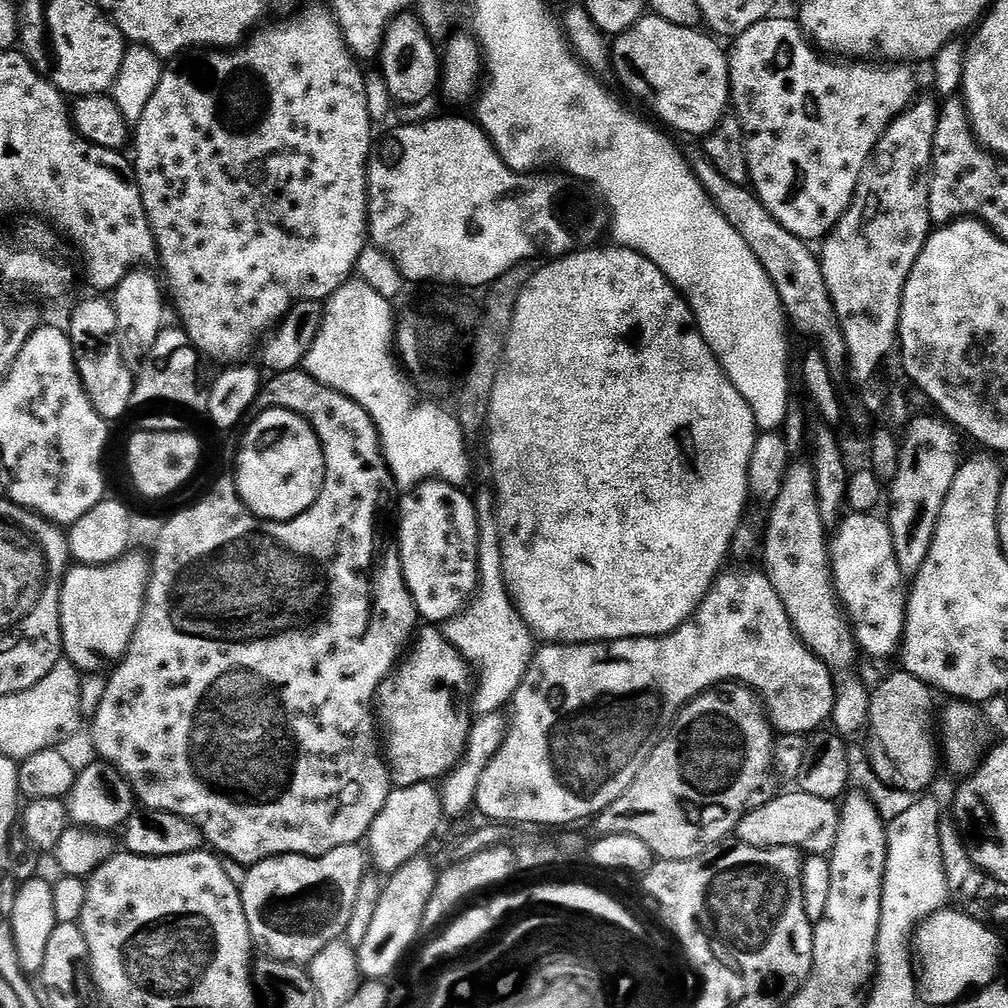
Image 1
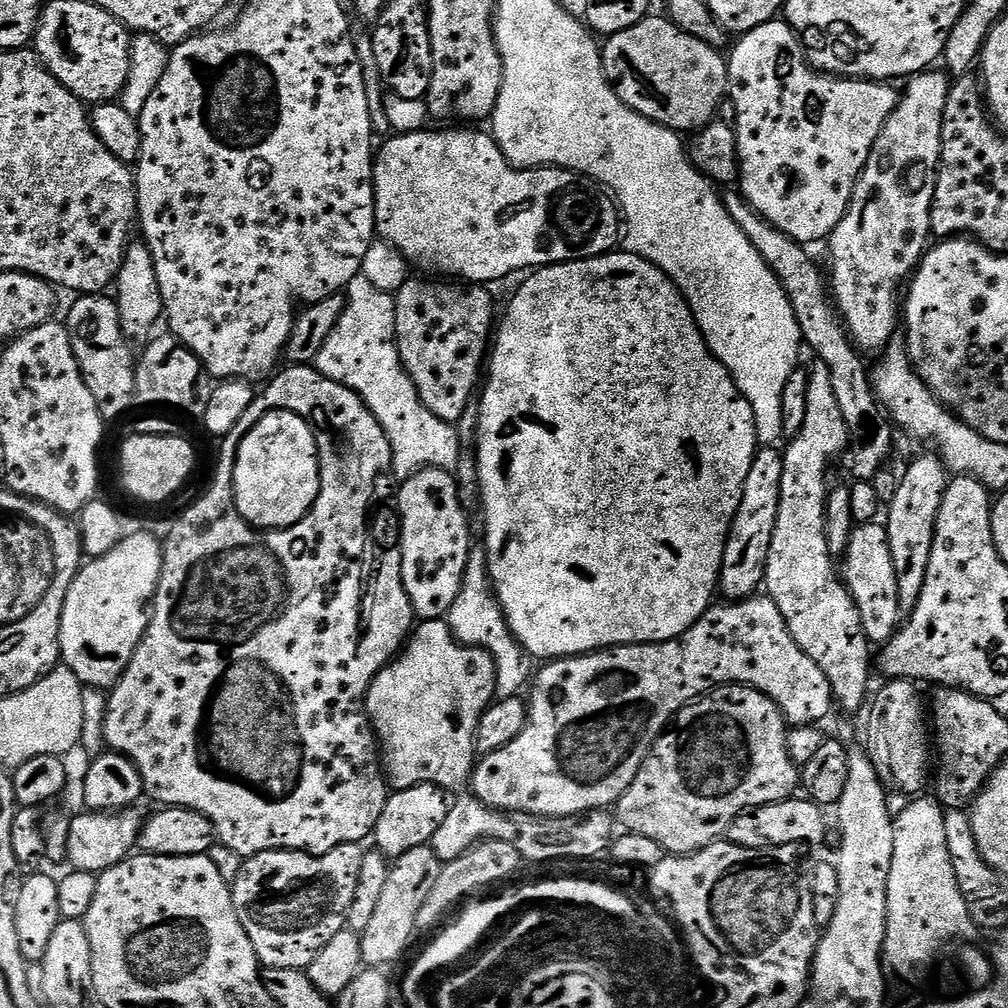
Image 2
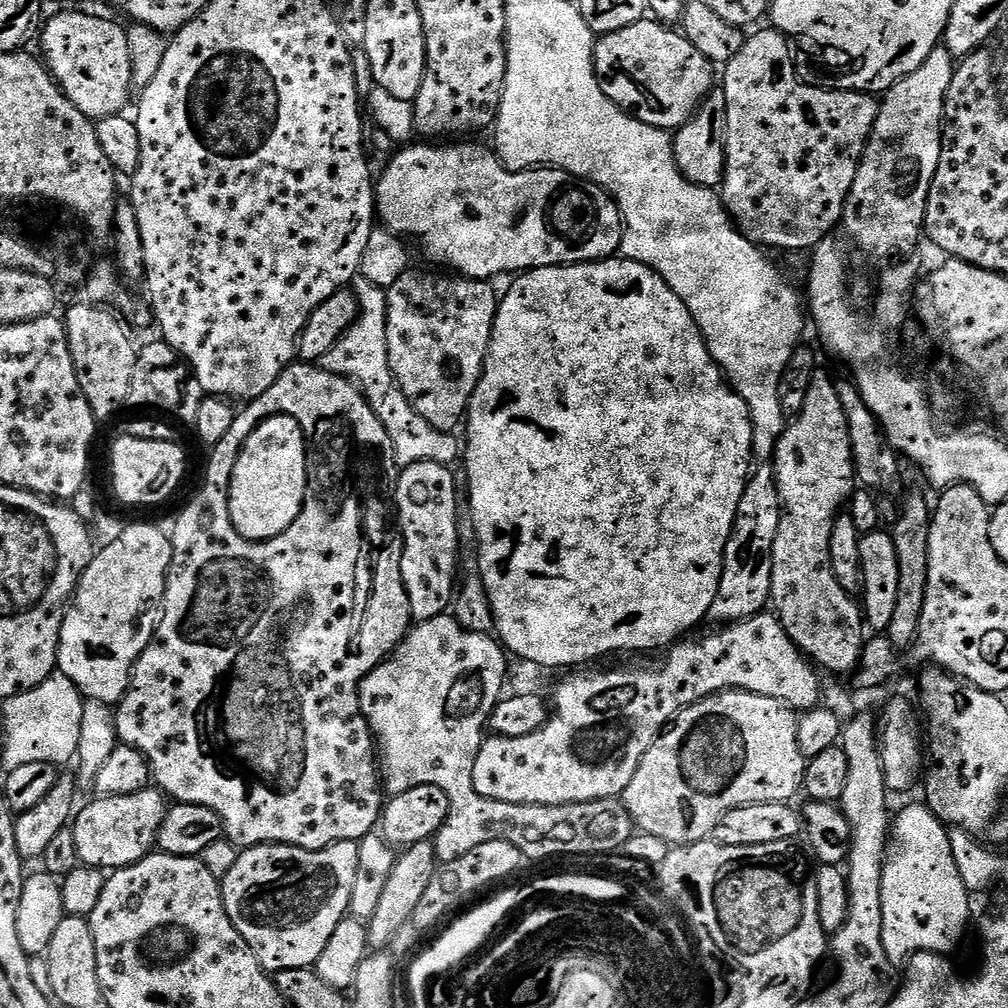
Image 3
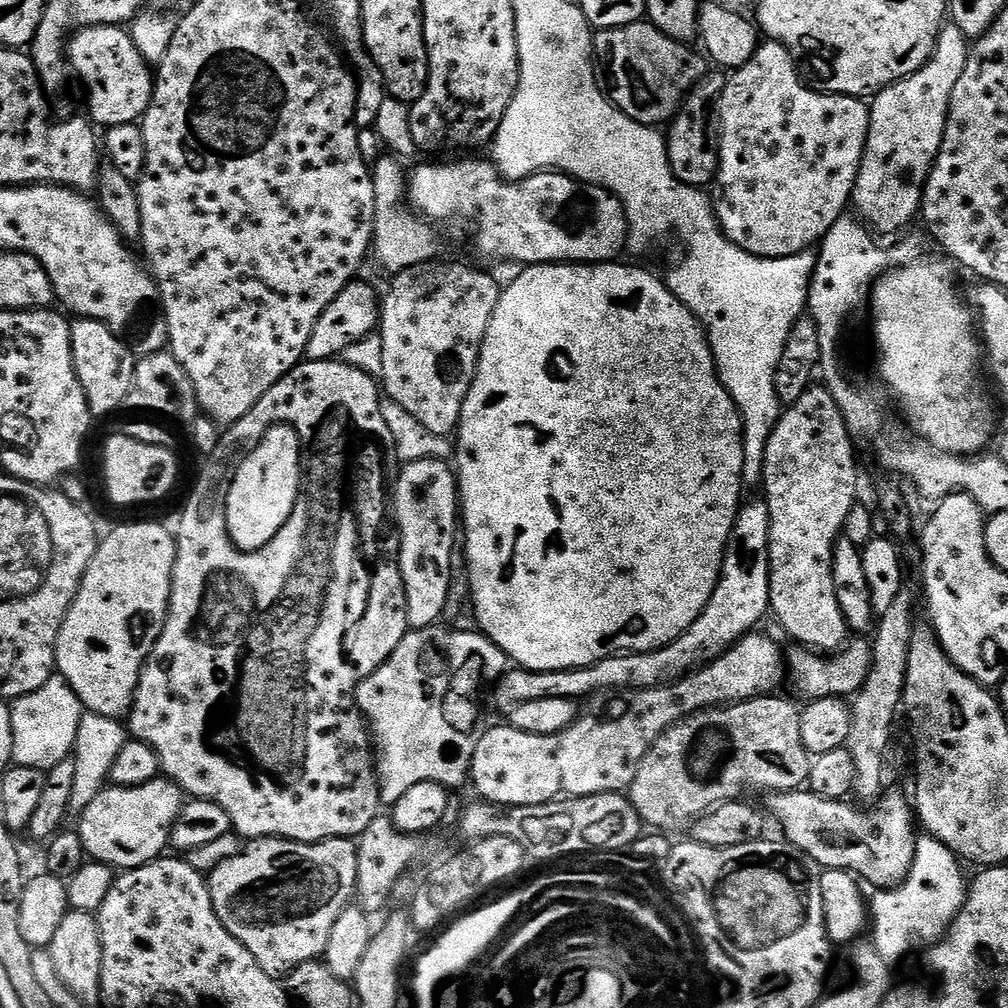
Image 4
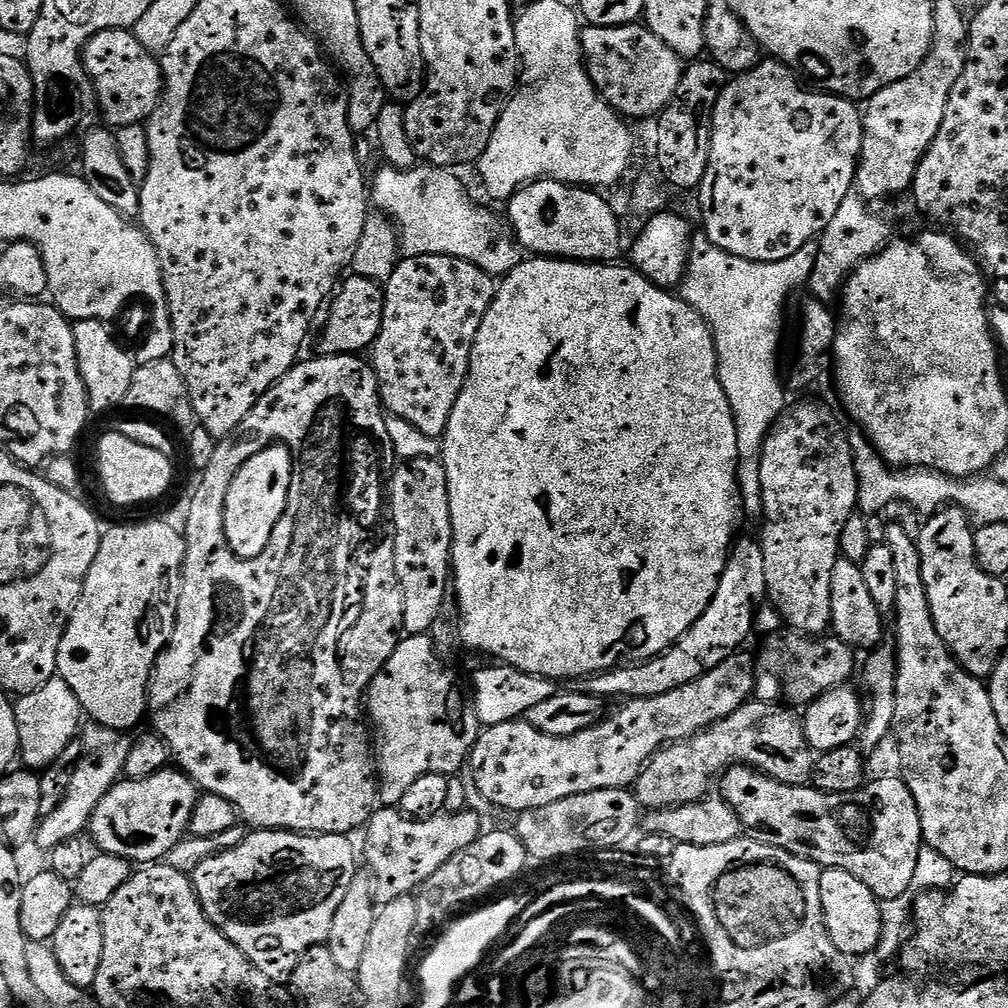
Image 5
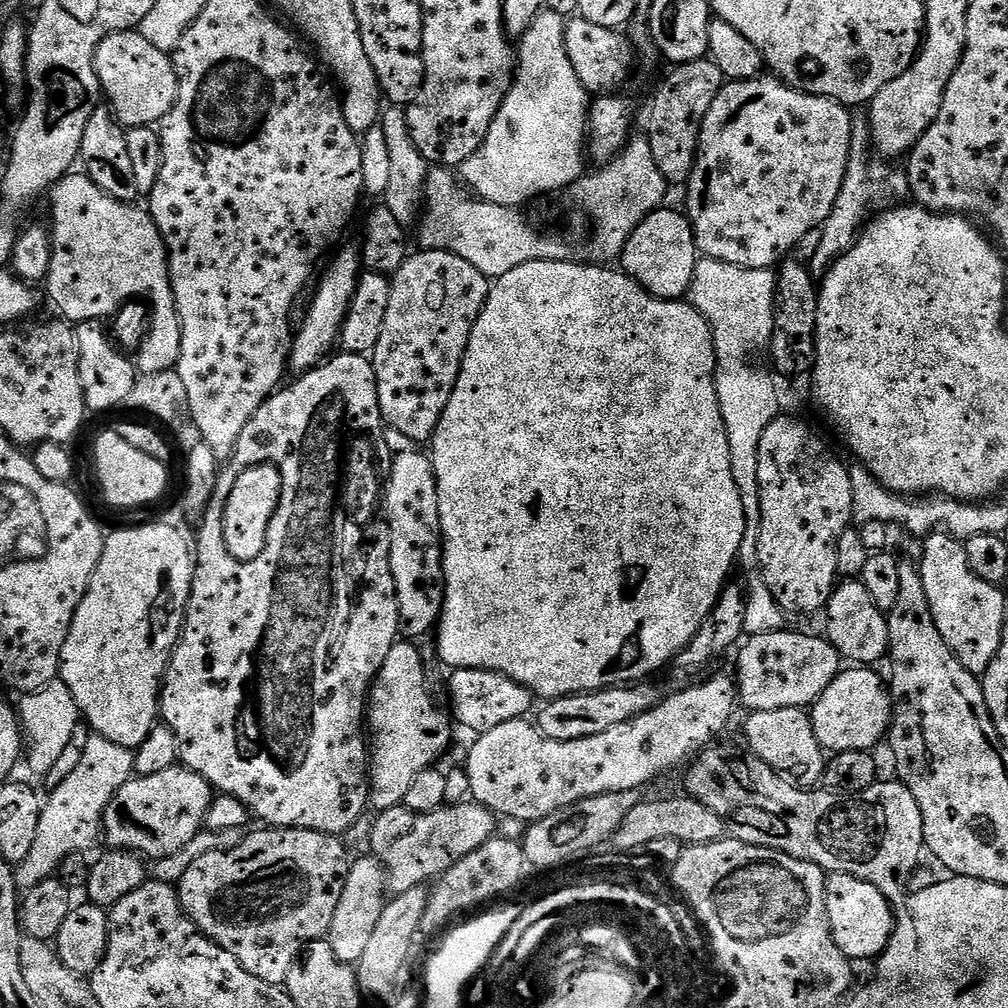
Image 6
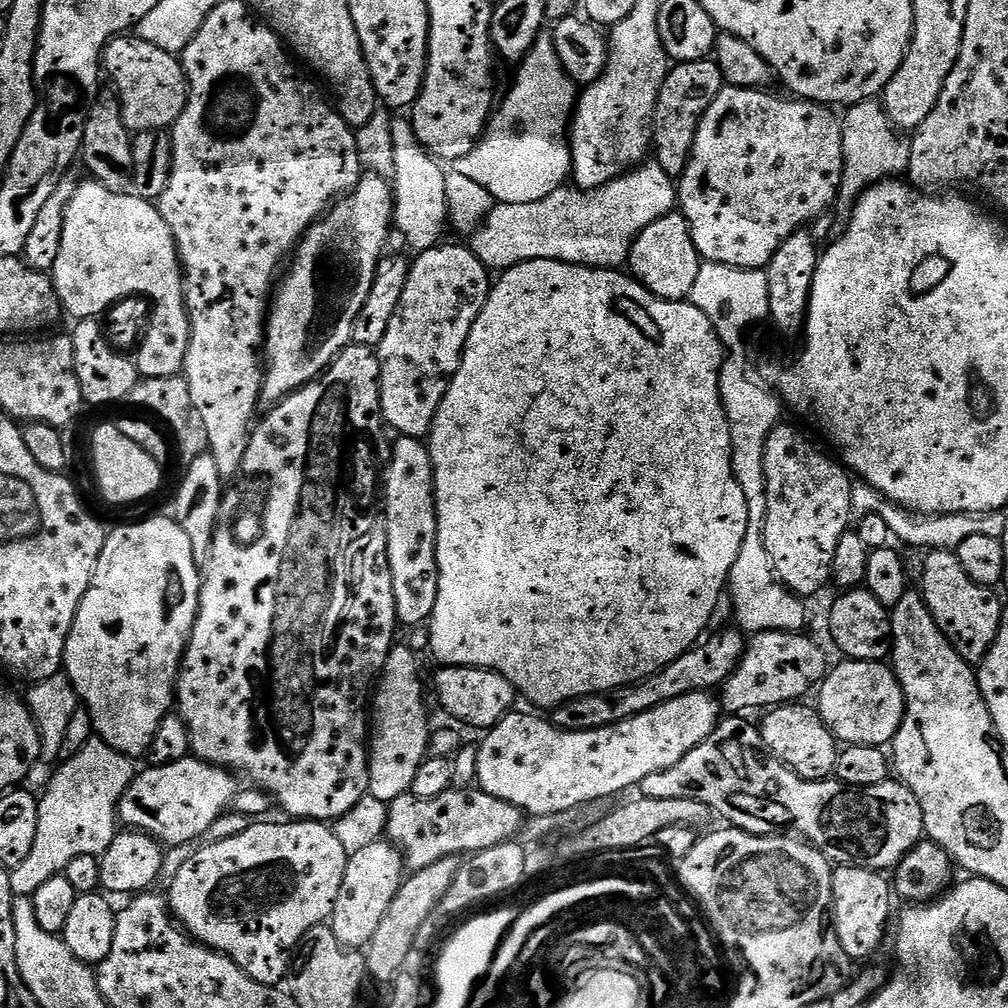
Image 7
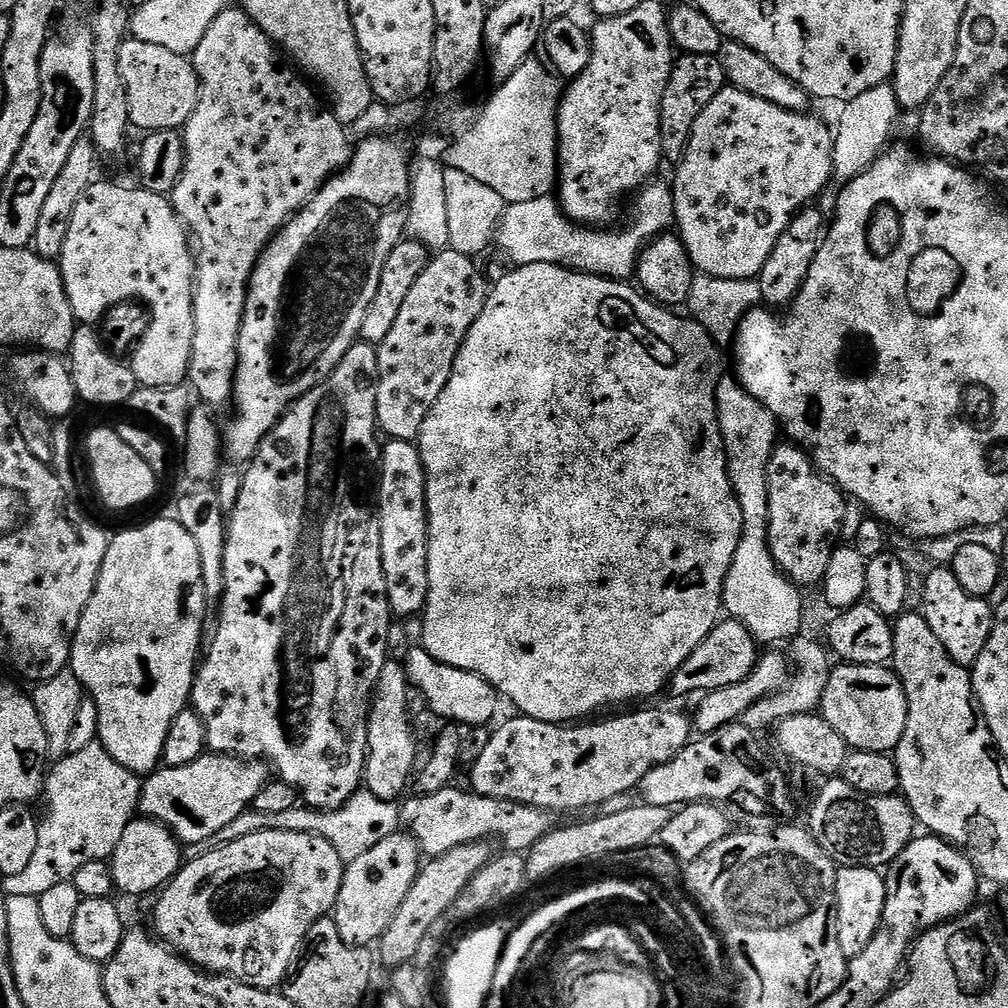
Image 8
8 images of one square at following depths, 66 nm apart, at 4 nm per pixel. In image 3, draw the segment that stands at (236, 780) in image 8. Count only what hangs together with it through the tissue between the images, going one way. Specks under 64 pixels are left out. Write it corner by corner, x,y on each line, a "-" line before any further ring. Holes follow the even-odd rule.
149,786
138,794
100,796
95,799
84,809
81,807
70,824
81,865
101,870
125,868
157,847
156,836
170,807
159,788

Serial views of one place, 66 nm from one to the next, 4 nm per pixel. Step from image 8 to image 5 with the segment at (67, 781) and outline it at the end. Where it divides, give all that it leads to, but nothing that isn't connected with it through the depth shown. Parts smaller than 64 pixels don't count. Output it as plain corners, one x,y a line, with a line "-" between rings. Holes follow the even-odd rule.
95,722
89,723
83,729
84,752
75,768
72,769
73,777
69,789
66,790
62,802
49,816
43,817
40,827
37,828
34,837
35,847
45,848
45,853
52,851
66,843
67,840
75,840
88,827
92,821
94,810
98,810
98,802
106,798
106,794
124,776
126,758
130,755
133,739
127,732
119,732
113,728
107,728

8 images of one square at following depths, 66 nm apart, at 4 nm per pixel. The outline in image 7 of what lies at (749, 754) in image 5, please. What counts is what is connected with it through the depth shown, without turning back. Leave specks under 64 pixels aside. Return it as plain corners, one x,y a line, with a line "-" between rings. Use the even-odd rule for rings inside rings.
800,702
779,705
767,713
764,724
759,725
760,736
764,739
764,747
780,759
791,772
796,772
804,780
826,780
835,773
838,741
832,731
824,724
824,719
815,707
803,708

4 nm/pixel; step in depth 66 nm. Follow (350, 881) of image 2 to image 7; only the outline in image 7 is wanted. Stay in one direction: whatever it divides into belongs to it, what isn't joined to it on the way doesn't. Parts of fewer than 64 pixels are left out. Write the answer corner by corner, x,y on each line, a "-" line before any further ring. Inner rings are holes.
302,819
288,822
292,824
264,823
268,822
252,822
248,829
234,835
232,838
226,838
225,841
214,842
213,844
204,844
198,850
196,848
188,857
185,865
182,866
182,870
179,870
177,876
170,880
172,889
166,892
166,899
169,908
172,909
173,917
192,939
208,948
212,948
215,952
223,952
224,955
229,956
250,978
254,978
263,984
276,986
289,975
290,957
297,951
300,941
304,939
307,932
314,926
331,921
332,911
338,902
338,893
342,891
342,878
346,878
349,855
343,849
335,831
327,823

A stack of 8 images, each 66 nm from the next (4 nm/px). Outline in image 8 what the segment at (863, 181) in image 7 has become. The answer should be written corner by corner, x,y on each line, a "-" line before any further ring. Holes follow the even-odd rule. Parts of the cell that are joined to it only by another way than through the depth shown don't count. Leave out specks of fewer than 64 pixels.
891,83
874,86
866,94
847,101
840,112
840,121
834,124
832,141
832,174
841,185
846,185
858,178
874,161
884,155
893,143
892,135
896,132
896,123
900,120
902,109

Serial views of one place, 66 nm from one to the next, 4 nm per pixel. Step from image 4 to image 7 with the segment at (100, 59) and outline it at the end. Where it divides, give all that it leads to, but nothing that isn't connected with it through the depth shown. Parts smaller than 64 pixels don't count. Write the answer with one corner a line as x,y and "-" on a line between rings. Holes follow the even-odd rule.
120,34
108,41
108,47
104,49
102,57
102,68
107,79
109,76
116,83
114,91
120,97
122,118
129,132
135,134
149,132
152,128
171,129
182,114
188,101
188,77
184,75
183,63
173,53
140,39
139,35

